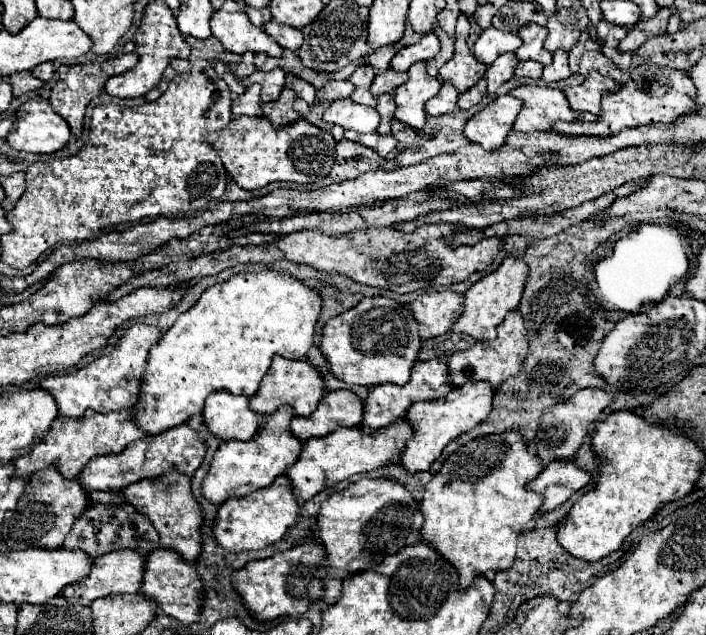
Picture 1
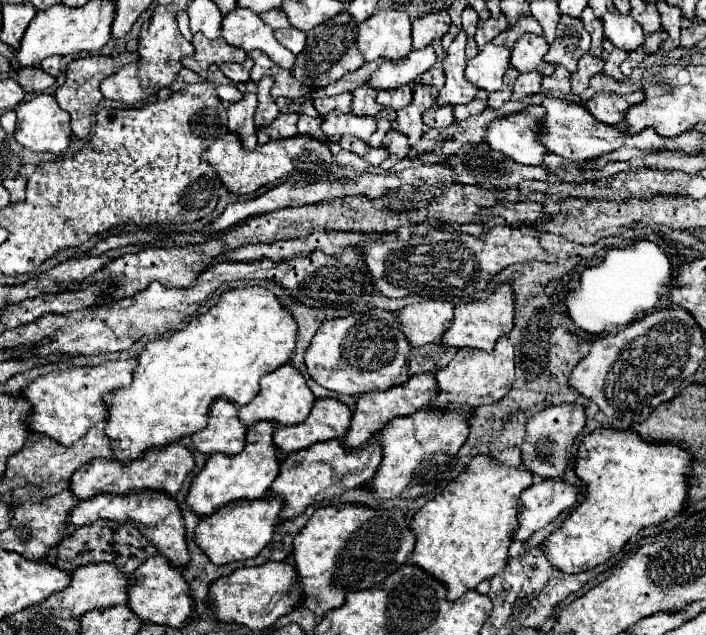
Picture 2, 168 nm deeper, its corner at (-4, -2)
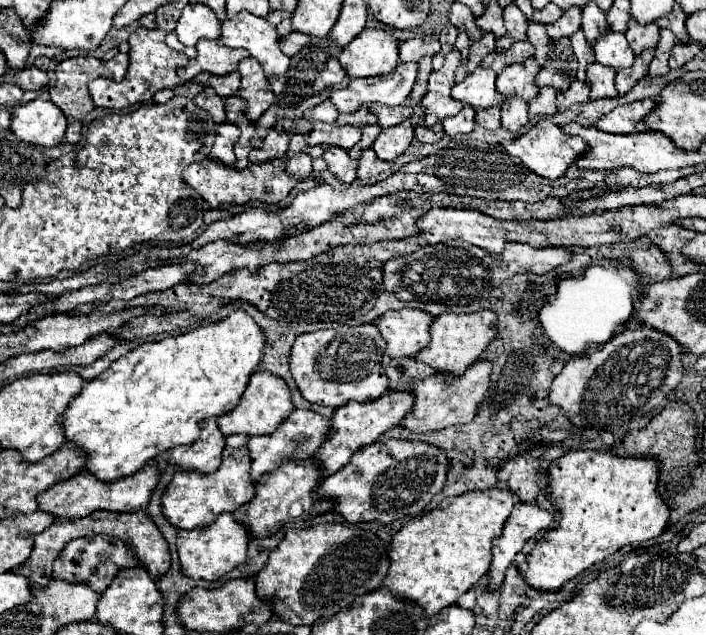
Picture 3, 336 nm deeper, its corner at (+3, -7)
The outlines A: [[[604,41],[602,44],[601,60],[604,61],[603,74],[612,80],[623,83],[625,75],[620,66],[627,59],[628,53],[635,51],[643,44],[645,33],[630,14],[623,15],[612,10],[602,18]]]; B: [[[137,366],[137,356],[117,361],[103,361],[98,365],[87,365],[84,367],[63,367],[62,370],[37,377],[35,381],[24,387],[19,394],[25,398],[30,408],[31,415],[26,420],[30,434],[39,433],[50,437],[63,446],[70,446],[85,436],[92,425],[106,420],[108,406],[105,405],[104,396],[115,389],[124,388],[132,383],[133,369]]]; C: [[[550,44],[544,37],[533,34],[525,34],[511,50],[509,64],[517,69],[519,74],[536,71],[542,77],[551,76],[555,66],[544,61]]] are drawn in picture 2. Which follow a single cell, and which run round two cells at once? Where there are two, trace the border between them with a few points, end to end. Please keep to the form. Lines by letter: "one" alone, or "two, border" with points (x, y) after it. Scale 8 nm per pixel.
A: two, border (604, 39), (606, 38), (627, 54)
B: one
C: one

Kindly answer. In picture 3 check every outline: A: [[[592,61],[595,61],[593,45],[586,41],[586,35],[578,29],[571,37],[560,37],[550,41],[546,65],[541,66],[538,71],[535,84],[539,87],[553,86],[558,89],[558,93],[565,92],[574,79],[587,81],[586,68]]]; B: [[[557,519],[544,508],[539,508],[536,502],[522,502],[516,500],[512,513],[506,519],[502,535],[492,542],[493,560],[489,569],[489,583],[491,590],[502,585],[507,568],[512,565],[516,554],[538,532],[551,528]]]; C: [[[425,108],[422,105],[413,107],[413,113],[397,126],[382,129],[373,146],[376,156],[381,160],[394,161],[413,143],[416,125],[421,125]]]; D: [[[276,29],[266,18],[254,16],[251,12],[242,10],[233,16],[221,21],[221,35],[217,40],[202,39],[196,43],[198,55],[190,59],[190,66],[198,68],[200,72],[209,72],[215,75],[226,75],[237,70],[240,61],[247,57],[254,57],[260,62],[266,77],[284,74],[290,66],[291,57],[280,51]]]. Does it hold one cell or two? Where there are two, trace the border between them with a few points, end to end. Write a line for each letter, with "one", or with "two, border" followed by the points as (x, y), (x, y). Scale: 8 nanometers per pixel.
A: two, border (570, 37), (569, 42), (578, 64), (575, 74), (576, 78)
B: one
C: one
D: two, border (219, 39), (223, 45), (230, 48), (244, 49), (249, 56)

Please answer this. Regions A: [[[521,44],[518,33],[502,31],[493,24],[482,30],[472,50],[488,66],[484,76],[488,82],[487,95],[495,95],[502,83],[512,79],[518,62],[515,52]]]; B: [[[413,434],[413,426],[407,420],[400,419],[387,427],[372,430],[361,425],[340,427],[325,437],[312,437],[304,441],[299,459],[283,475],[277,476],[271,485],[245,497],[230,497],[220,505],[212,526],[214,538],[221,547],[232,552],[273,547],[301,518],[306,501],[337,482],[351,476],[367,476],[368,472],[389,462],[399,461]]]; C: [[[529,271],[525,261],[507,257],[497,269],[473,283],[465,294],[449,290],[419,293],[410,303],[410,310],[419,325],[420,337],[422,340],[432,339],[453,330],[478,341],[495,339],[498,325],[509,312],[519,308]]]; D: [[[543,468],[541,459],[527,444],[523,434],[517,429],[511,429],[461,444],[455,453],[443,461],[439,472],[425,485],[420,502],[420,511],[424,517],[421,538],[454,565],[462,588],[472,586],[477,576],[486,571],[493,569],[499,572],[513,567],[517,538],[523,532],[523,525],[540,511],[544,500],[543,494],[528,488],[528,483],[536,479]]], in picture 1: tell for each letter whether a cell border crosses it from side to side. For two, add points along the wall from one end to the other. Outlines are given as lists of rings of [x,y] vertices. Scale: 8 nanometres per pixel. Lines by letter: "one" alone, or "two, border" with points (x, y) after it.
A: two, border (514, 52), (502, 53), (488, 66)
B: two, border (283, 474), (289, 479), (292, 492), (303, 503)
C: two, border (464, 294), (463, 309), (452, 324), (452, 329)
D: one

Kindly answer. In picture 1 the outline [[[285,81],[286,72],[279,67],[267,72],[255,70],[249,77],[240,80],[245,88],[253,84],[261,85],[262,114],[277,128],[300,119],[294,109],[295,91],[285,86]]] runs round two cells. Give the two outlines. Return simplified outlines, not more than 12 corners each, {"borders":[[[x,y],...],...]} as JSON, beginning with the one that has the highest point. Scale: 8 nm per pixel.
{"borders":[[[279,67],[267,72],[255,70],[240,80],[245,88],[261,85],[262,102],[278,99],[286,81]],[[283,86],[278,99],[262,102],[262,114],[277,128],[297,122],[295,91]]]}

